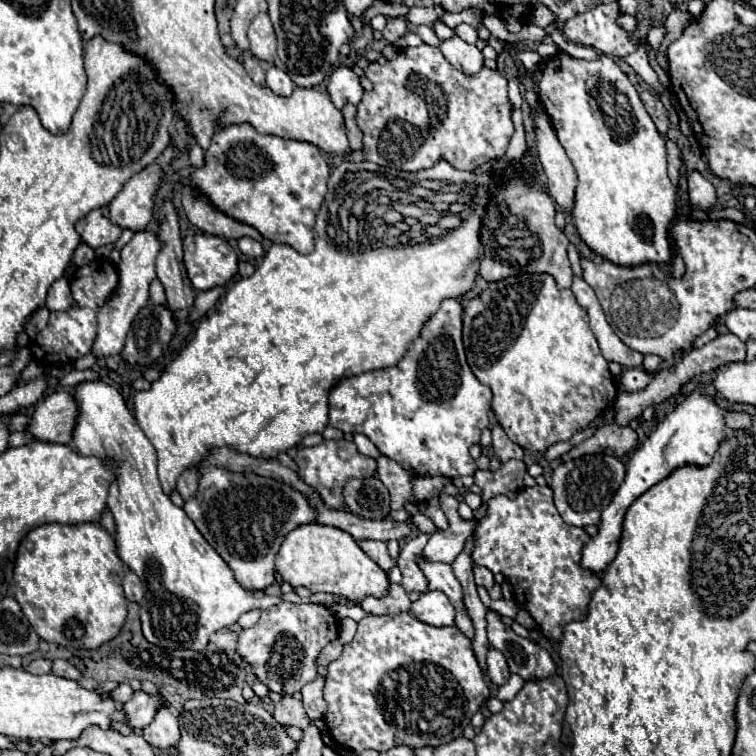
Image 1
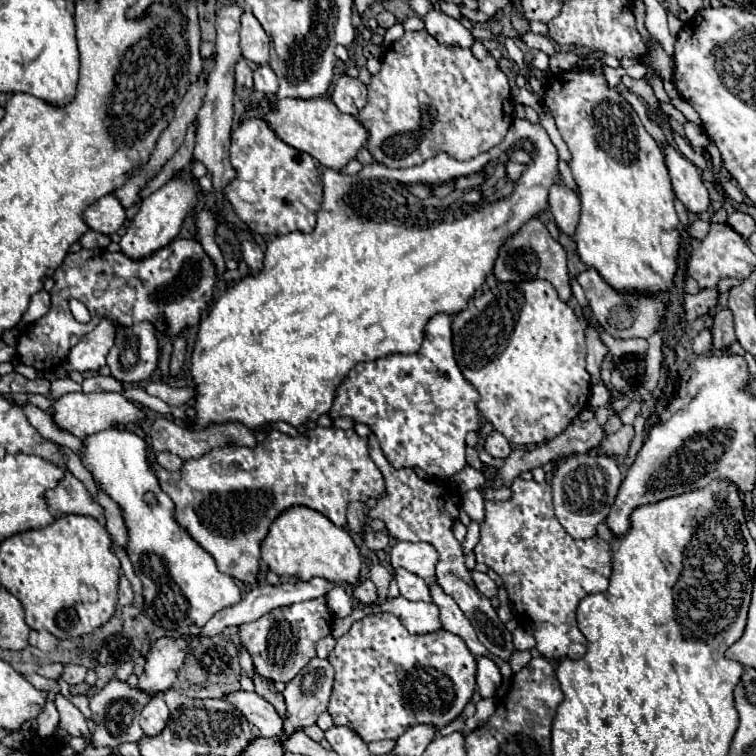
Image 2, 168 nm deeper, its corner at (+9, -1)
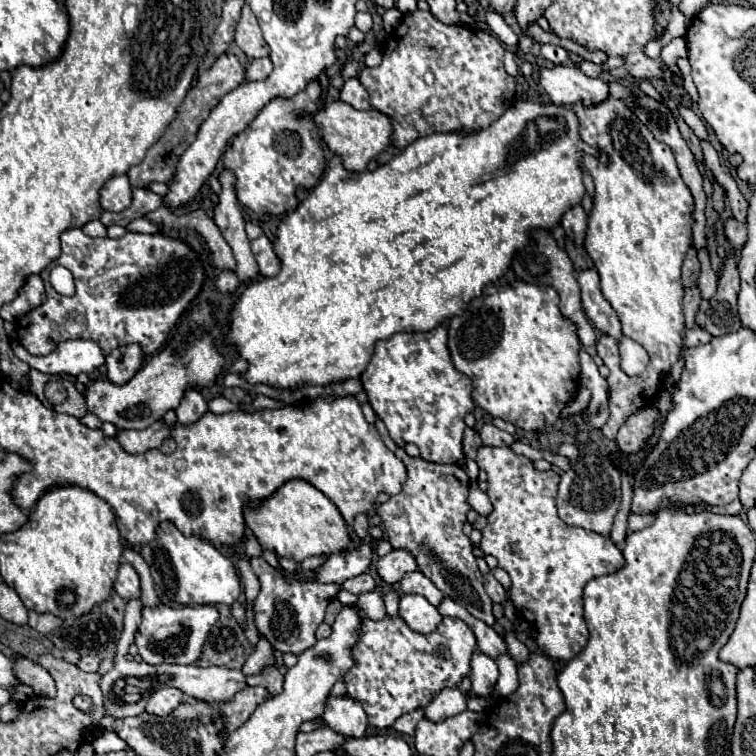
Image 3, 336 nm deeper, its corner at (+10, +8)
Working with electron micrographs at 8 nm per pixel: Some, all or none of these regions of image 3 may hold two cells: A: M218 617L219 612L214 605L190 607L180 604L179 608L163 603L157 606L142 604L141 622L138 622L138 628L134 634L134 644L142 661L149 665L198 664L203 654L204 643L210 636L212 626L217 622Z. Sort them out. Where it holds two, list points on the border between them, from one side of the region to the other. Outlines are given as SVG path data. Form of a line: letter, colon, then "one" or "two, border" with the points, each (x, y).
A: one

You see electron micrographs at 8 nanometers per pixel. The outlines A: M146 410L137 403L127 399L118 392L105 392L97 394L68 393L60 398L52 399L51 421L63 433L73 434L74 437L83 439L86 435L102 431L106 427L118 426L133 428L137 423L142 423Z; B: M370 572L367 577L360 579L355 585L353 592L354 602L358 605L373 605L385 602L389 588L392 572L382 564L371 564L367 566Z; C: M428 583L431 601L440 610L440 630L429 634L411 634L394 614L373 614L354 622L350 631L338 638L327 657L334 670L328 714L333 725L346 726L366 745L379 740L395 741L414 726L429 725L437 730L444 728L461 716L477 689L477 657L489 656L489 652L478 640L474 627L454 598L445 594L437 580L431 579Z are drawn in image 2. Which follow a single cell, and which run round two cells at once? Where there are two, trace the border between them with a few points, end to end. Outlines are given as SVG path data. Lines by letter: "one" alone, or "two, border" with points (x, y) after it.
A: one
B: two, border (367, 576), (377, 588), (375, 602)
C: two, border (442, 628), (457, 635), (465, 643), (467, 649), (476, 657)

